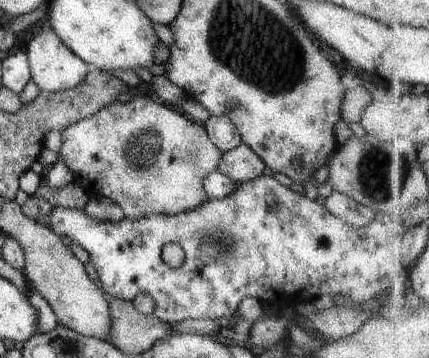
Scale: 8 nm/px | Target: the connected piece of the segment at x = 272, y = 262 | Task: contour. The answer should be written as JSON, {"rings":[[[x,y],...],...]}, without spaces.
{"rings":[[[263,172],[261,175],[259,175],[257,178],[247,180],[245,182],[237,182],[234,184],[233,190],[231,190],[228,194],[225,194],[223,198],[219,199],[209,199],[207,198],[205,201],[201,202],[199,206],[193,208],[193,210],[187,210],[185,212],[179,212],[179,214],[171,215],[171,214],[151,214],[151,215],[145,215],[141,216],[141,218],[128,218],[123,217],[119,222],[101,222],[101,220],[93,220],[93,218],[89,218],[87,214],[85,214],[85,210],[81,208],[65,208],[65,207],[54,207],[51,212],[49,212],[47,216],[48,220],[48,226],[50,229],[57,234],[57,236],[60,236],[64,241],[73,241],[78,246],[81,246],[85,252],[87,252],[90,262],[93,265],[93,268],[95,268],[97,272],[97,278],[99,279],[99,282],[101,283],[101,289],[104,293],[109,294],[109,296],[112,296],[112,298],[121,299],[122,301],[132,301],[133,298],[139,294],[149,294],[151,298],[153,298],[154,301],[154,309],[152,312],[152,315],[155,318],[159,318],[161,322],[166,322],[173,324],[175,322],[179,322],[181,320],[187,320],[187,319],[214,319],[214,318],[226,318],[228,320],[231,319],[231,316],[235,310],[237,310],[237,306],[239,306],[239,302],[243,300],[243,298],[252,297],[256,300],[260,301],[260,303],[269,303],[270,305],[275,305],[277,302],[277,299],[281,298],[281,293],[285,294],[285,296],[291,296],[291,294],[295,294],[297,292],[297,300],[311,300],[311,298],[315,298],[315,296],[332,296],[334,294],[351,294],[351,298],[353,300],[363,300],[363,298],[371,298],[371,296],[376,296],[377,298],[380,298],[380,300],[384,300],[386,298],[385,288],[387,286],[393,286],[393,282],[399,282],[399,287],[401,286],[401,282],[403,282],[403,276],[405,276],[405,264],[403,264],[404,261],[404,254],[401,254],[401,251],[399,250],[401,248],[401,242],[404,242],[403,236],[405,236],[405,226],[403,226],[403,220],[401,220],[402,214],[394,215],[394,214],[383,214],[383,213],[374,213],[373,218],[371,218],[371,222],[369,224],[365,224],[365,226],[357,227],[357,226],[349,226],[349,224],[345,224],[343,220],[340,218],[337,218],[336,216],[333,216],[331,212],[328,210],[325,210],[325,206],[318,204],[315,200],[311,198],[307,198],[306,195],[303,195],[299,192],[293,191],[289,188],[289,185],[287,185],[287,182],[285,182],[283,179],[275,180],[271,176],[271,173]]]}

